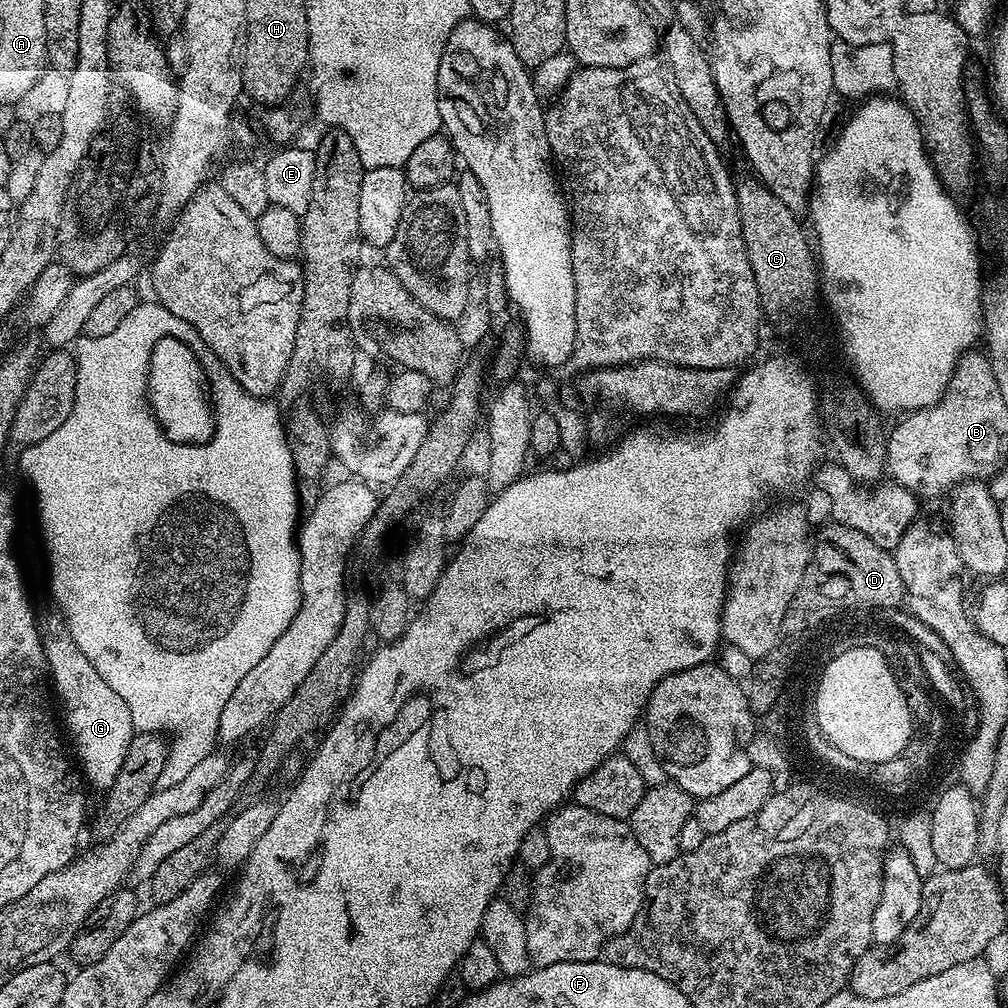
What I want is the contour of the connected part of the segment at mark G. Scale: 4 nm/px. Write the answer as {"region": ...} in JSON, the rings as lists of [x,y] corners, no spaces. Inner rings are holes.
{"region":[[[55,615],[48,616],[45,620],[43,617],[42,620],[44,656],[48,660],[50,684],[59,707],[60,704],[64,707],[62,724],[74,756],[76,751],[75,759],[83,779],[89,785],[92,783],[94,787],[106,790],[114,782],[114,778],[118,778],[118,770],[122,770],[126,750],[134,735],[130,710],[126,702],[122,702],[122,698],[118,698],[118,694],[110,690],[110,682],[102,678],[102,674],[94,670],[94,666],[90,666],[84,651],[78,650],[76,638],[70,634],[63,615]]]}

